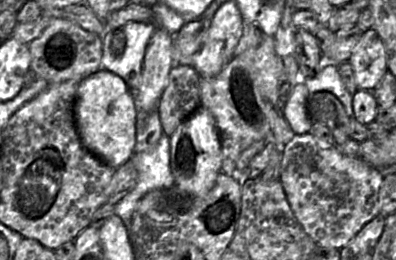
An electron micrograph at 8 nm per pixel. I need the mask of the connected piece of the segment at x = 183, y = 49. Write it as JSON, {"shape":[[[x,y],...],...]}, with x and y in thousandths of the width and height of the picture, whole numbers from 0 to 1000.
{"shape":[[[530,69],[472,77],[455,119],[439,135],[439,250],[487,254],[487,227],[515,169],[533,77]]]}

